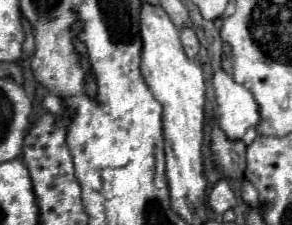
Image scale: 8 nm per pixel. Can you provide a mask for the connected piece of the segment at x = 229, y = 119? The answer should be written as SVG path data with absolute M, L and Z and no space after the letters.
M218 69L214 73L214 91L218 105L218 125L228 139L238 141L258 123L258 105L252 93L238 85L228 73Z

